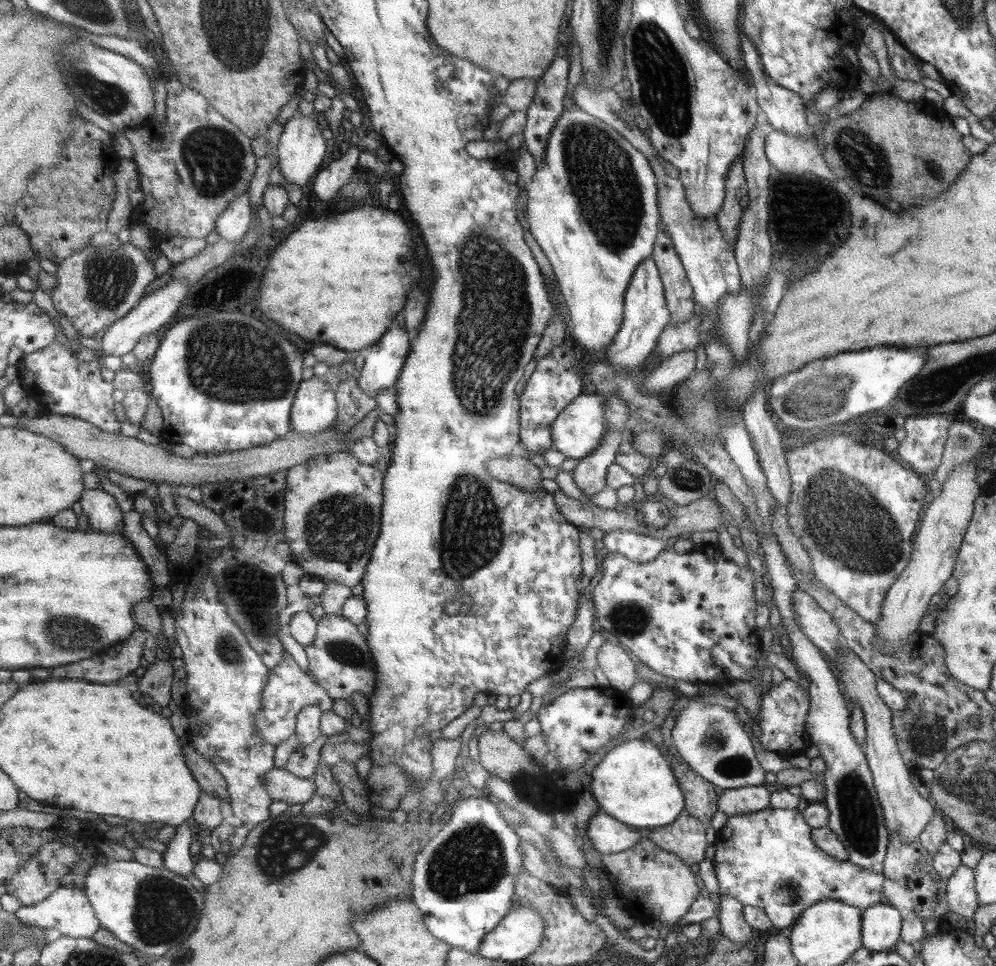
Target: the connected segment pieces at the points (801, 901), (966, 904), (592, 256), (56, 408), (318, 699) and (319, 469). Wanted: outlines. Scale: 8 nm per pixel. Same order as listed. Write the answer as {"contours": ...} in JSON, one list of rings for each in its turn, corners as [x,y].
{"contours":[[[[768,806],[752,814],[727,817],[713,843],[718,895],[731,896],[741,907],[760,908],[780,932],[797,921],[804,908],[818,901],[835,899],[864,909],[882,901],[881,873],[833,860],[815,846],[811,837],[812,829],[797,809]]],[[[959,865],[953,871],[946,880],[946,901],[949,911],[964,917],[968,932],[974,932],[974,913],[979,905],[974,887],[974,869]]],[[[575,106],[572,108],[562,108],[561,114],[555,120],[554,125],[547,135],[542,159],[538,163],[535,163],[536,167],[534,173],[530,176],[531,180],[523,187],[525,196],[527,196],[523,216],[524,222],[527,224],[529,232],[537,241],[543,254],[545,254],[547,260],[550,262],[555,280],[558,282],[571,323],[571,327],[567,332],[571,338],[571,344],[575,344],[579,348],[583,347],[585,349],[595,350],[595,352],[599,352],[599,350],[604,351],[604,348],[613,342],[615,335],[619,332],[619,328],[622,327],[623,300],[625,299],[627,287],[630,284],[630,278],[636,268],[638,268],[638,264],[650,258],[653,254],[660,224],[657,207],[657,181],[654,177],[654,171],[647,162],[646,156],[643,156],[625,137],[615,132],[615,129],[605,124],[602,120],[599,120],[598,117],[581,112],[581,110],[575,110]]],[[[59,342],[51,343],[47,348],[28,354],[19,367],[19,379],[22,380],[27,397],[35,397],[50,413],[74,416],[91,422],[104,432],[121,435],[122,423],[115,410],[113,382],[106,382],[101,376],[103,370],[100,356],[92,362],[81,362]]],[[[287,649],[284,650],[283,662],[270,669],[269,680],[263,691],[262,711],[255,715],[254,720],[255,728],[265,742],[277,747],[287,742],[296,734],[299,713],[308,706],[320,706],[323,711],[332,709],[334,699],[305,672]]],[[[350,451],[335,452],[330,455],[321,456],[316,460],[307,461],[305,464],[299,464],[288,470],[288,491],[286,494],[286,515],[284,518],[284,542],[288,543],[291,552],[291,560],[298,564],[306,575],[317,575],[323,582],[329,584],[343,584],[357,586],[362,584],[365,574],[367,574],[367,565],[370,563],[372,552],[382,531],[382,512],[384,500],[384,480],[386,473],[379,472],[377,467],[366,465],[359,460],[359,457],[353,455]]]]}

